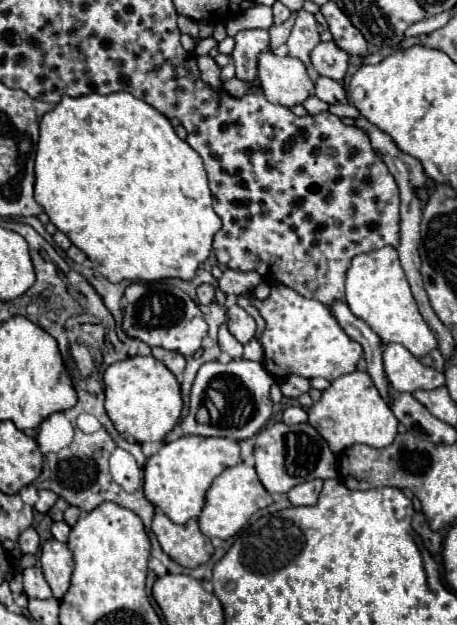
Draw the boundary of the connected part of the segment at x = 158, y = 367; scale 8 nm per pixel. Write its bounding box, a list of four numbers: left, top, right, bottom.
[103,356,183,442]

